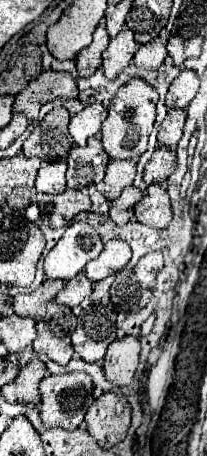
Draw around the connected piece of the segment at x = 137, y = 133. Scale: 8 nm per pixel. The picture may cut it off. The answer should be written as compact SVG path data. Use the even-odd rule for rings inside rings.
M133 78L131 82L127 82L117 90L109 106L109 116L103 122L103 130L101 130L103 148L111 160L139 160L139 156L147 150L147 138L155 122L157 98L159 98L157 90L139 78Z

